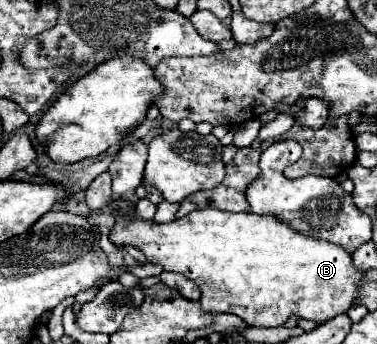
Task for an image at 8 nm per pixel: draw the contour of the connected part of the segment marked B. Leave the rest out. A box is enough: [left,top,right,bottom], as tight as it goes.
[109,198,361,326]

